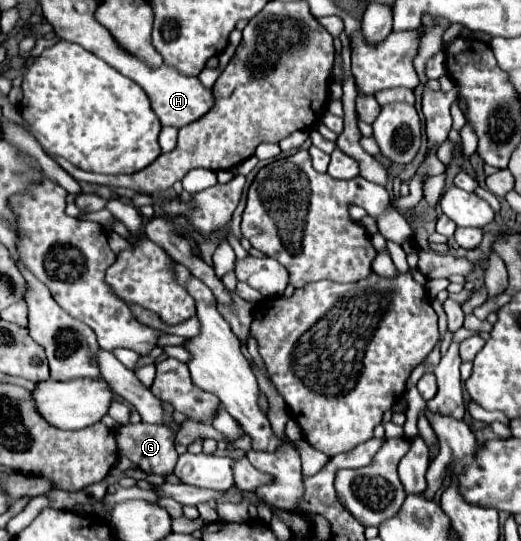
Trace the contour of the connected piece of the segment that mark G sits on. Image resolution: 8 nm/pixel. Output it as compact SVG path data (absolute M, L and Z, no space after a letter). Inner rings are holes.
M125 424L115 430L119 454L127 456L137 468L147 474L165 476L177 462L173 432L153 424Z

